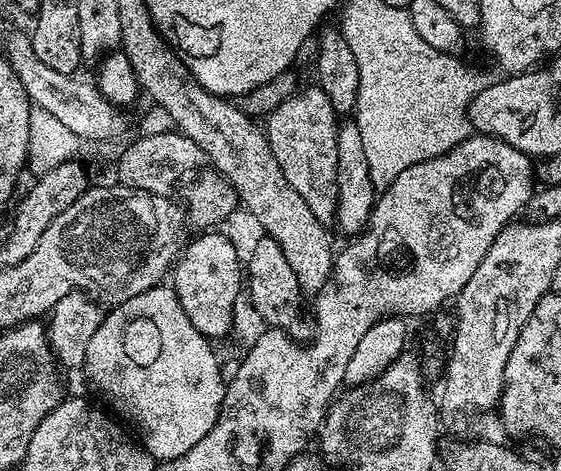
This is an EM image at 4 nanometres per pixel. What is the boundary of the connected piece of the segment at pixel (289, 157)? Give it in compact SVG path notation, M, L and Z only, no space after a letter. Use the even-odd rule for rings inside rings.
M317 86L300 87L272 112L265 116L267 141L281 166L281 174L289 186L309 202L309 210L317 214L323 224L330 225L335 219L337 192L337 134L340 121L333 110L333 102L325 90Z

